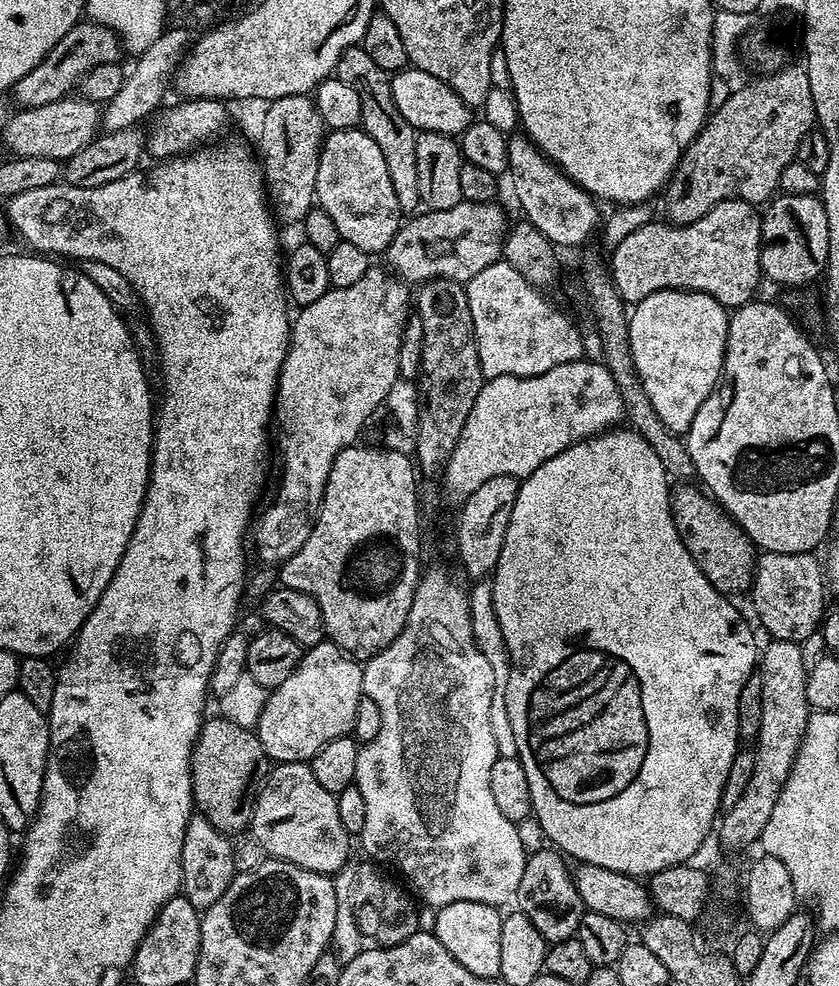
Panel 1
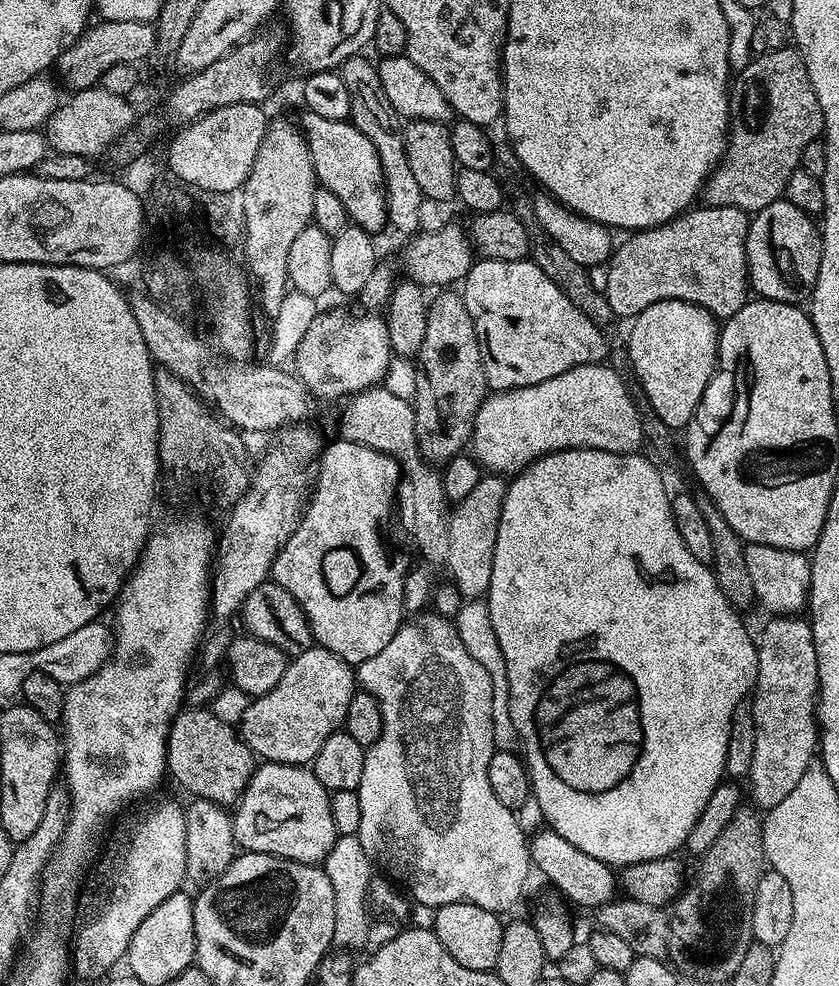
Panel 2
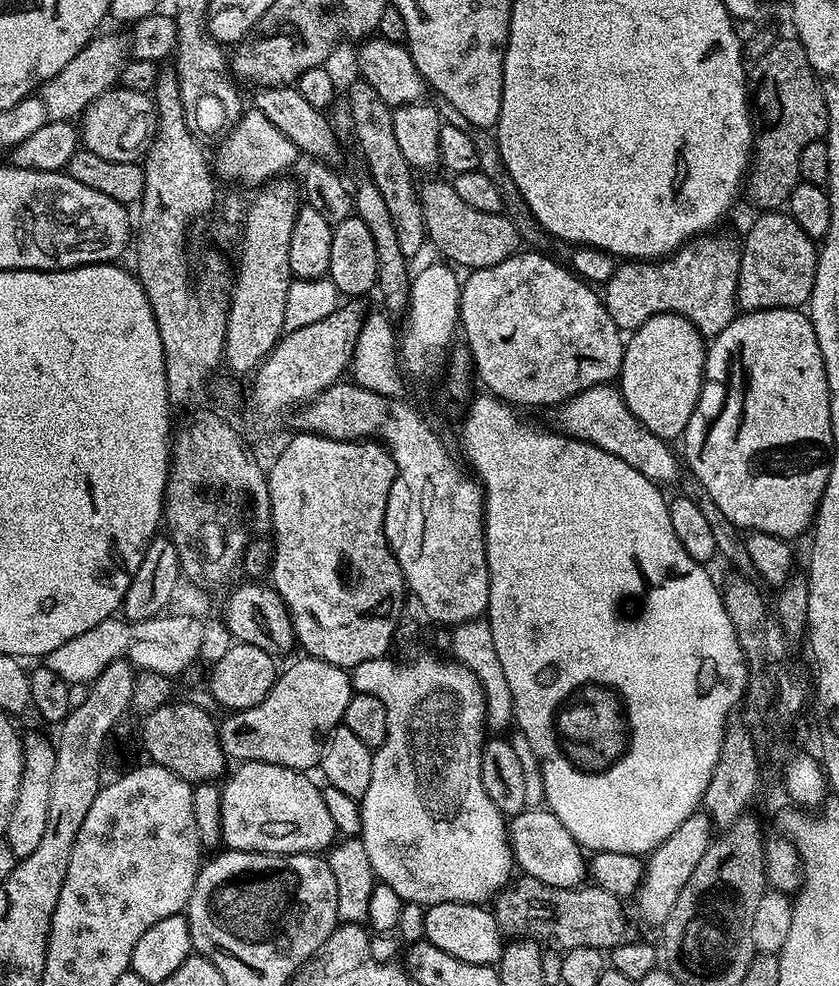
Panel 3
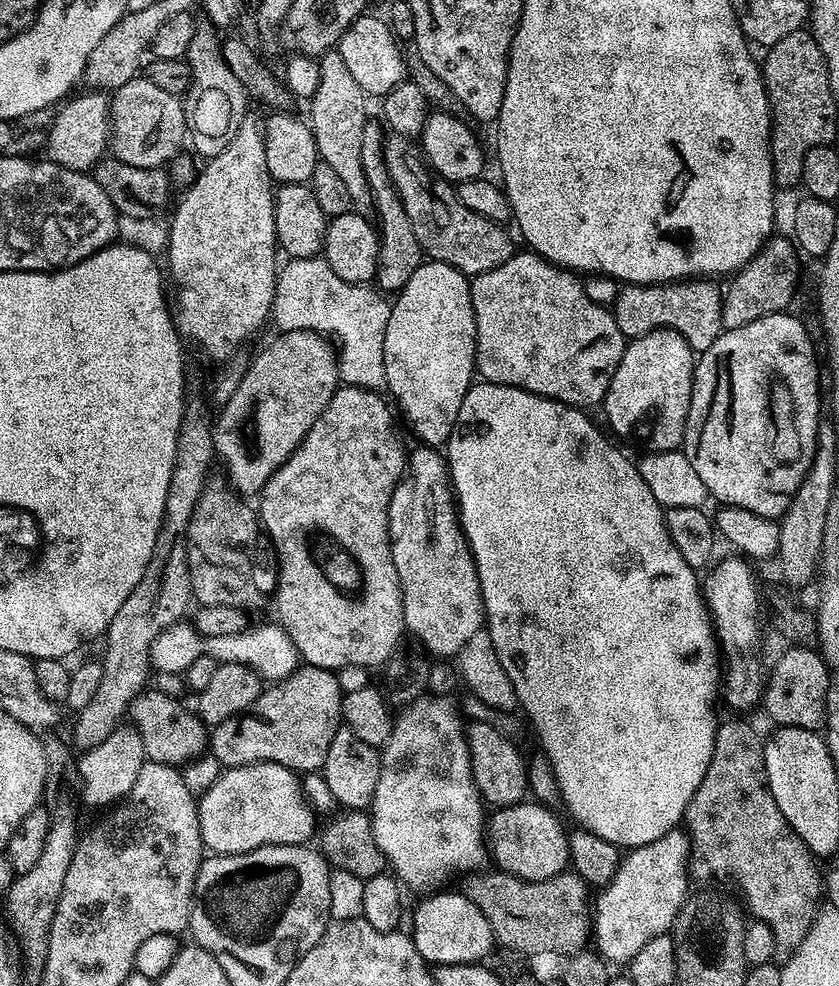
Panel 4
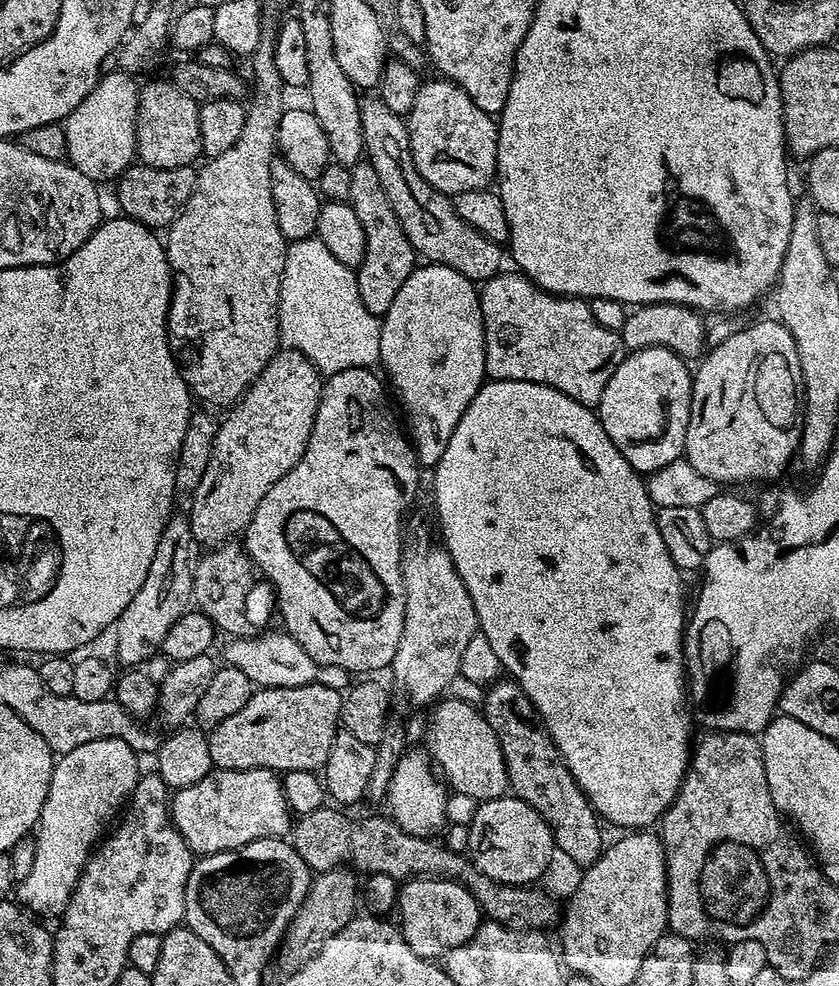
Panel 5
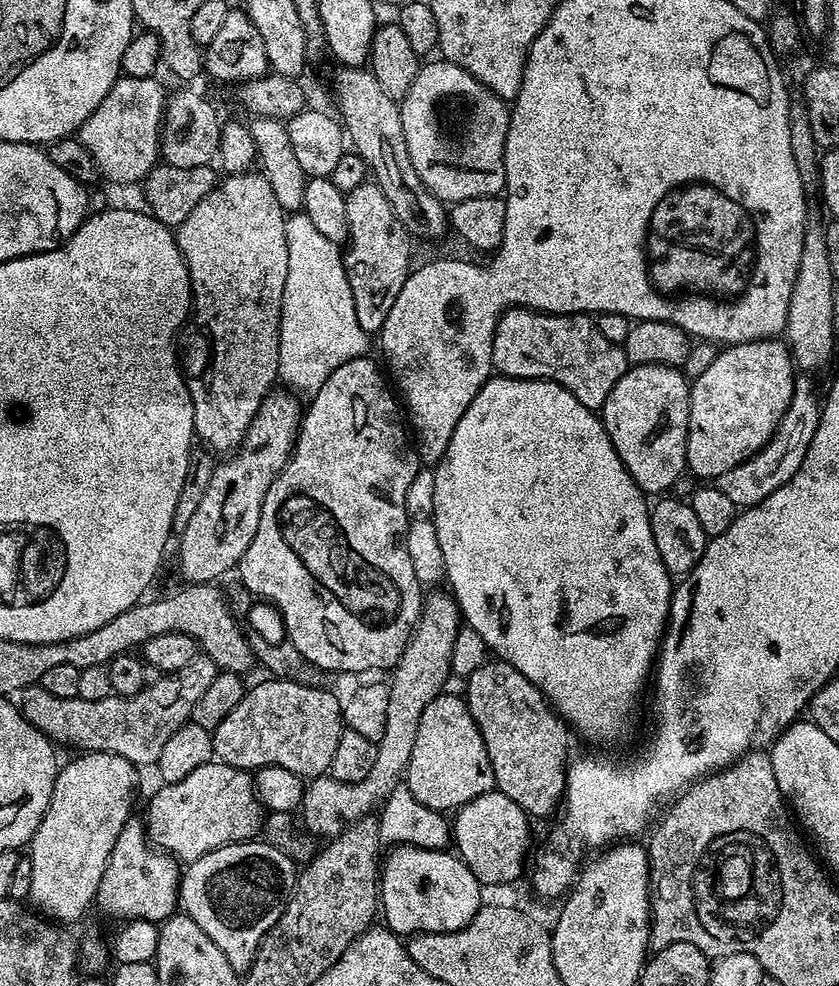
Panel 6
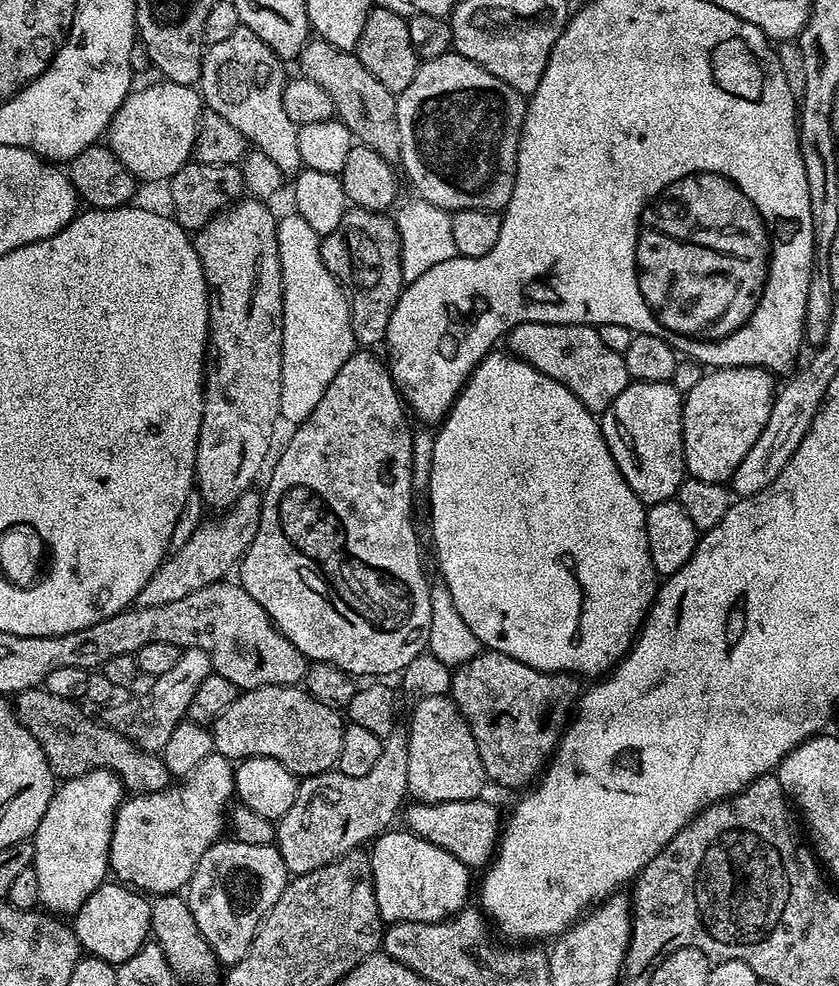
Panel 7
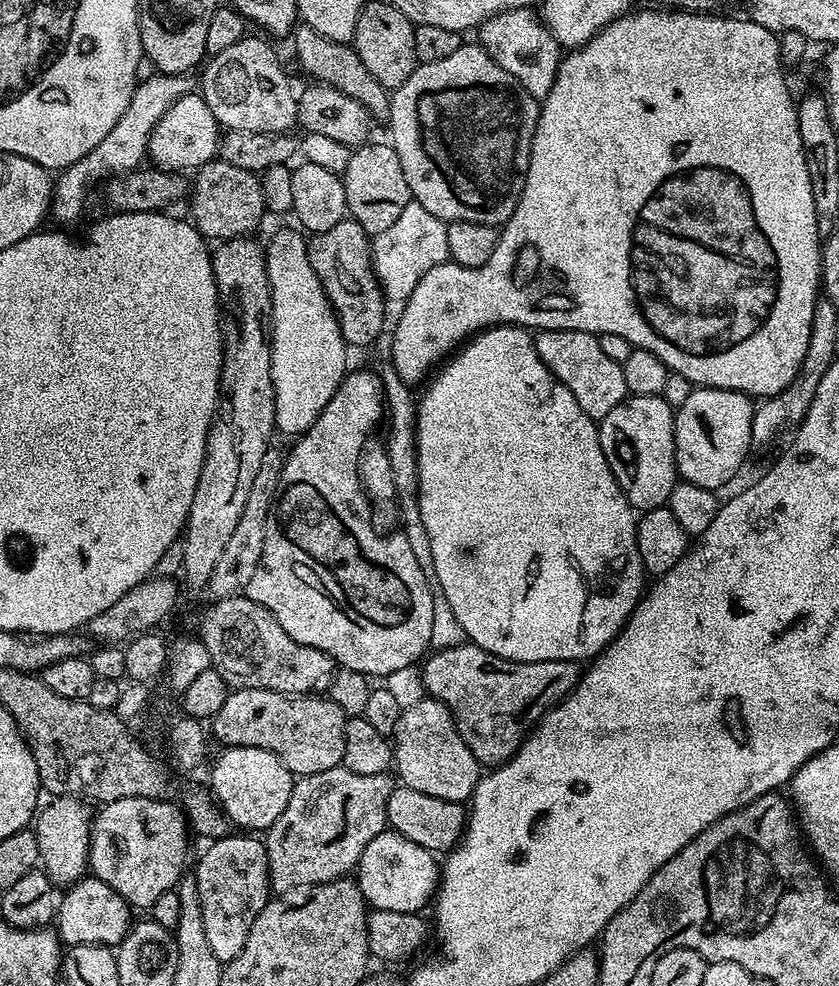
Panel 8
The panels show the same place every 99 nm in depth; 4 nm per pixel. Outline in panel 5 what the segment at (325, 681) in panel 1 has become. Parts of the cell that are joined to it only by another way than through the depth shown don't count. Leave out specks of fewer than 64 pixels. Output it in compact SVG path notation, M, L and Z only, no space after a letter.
M301 682L293 688L253 691L250 702L246 702L238 714L230 714L226 722L207 733L213 765L243 772L251 768L268 768L277 774L323 769L340 728L341 699L341 689L315 682Z

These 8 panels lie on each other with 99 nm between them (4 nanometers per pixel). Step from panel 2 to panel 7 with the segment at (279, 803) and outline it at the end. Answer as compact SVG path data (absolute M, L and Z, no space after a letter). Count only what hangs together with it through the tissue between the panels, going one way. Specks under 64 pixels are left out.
M214 750L191 776L161 792L129 795L113 822L108 860L111 875L141 894L158 897L179 893L194 874L202 854L221 839L230 808L228 799L233 799L235 790L233 761Z

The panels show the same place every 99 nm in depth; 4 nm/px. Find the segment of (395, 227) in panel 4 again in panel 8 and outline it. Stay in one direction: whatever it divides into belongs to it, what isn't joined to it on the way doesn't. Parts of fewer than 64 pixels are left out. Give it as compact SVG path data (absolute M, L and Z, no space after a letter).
M345 218L342 222L338 222L338 226L330 226L330 230L315 233L308 240L308 257L310 258L310 266L314 266L314 274L318 274L318 282L322 282L322 290L326 294L326 298L336 311L336 321L342 330L344 343L353 349L364 348L367 344L374 343L384 332L386 297L376 279L368 233L362 230L362 226L358 226L356 220Z

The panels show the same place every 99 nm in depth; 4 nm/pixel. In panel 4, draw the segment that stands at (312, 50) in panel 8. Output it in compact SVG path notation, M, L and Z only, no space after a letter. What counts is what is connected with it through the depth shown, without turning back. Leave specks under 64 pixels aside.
M392 134L385 139L386 170L406 210L406 218L410 218L410 226L414 226L414 238L418 238L421 253L428 260L454 266L457 273L468 278L502 266L502 262L514 255L509 229L490 222L490 218L482 218L482 214L474 214L474 210L466 210L466 206L458 202L455 187L431 171L421 156L422 149L411 136Z

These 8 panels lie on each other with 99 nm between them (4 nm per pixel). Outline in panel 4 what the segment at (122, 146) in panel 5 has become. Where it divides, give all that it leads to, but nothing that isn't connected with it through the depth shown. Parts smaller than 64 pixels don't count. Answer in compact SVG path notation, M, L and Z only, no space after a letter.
M88 90L85 93L85 96L73 95L67 102L61 103L46 132L47 159L66 170L82 173L95 169L105 159L112 134L109 97L99 90Z

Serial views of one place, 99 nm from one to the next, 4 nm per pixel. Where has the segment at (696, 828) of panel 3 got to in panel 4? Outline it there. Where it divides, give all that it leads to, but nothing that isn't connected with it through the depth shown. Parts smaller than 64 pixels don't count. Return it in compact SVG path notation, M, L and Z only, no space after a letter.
M674 827L666 834L662 834L662 838L658 838L646 846L631 849L617 864L611 880L602 890L595 893L591 939L594 944L596 940L595 951L609 965L627 965L628 961L634 958L634 954L638 954L638 950L642 950L642 946L646 946L646 942L650 942L650 938L658 938L671 929L681 906L690 896L690 892L688 892L688 884L690 885L689 855L687 831Z

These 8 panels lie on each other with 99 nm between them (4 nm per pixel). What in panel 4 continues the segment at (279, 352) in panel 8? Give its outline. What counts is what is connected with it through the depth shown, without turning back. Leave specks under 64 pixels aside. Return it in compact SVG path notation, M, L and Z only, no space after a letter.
M323 255L310 258L289 259L288 265L279 269L276 278L276 297L272 303L271 323L277 324L280 332L290 330L310 330L329 338L340 336L338 343L338 363L340 378L345 385L353 388L383 389L386 385L386 366L384 365L384 335L386 322L390 322L391 303L375 287L367 284L351 284L338 278L334 270L324 261Z

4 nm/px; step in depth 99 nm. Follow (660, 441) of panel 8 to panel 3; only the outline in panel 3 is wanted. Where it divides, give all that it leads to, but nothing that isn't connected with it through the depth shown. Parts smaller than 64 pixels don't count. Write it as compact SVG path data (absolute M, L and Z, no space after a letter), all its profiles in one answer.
M673 312L652 316L627 337L618 377L620 396L650 434L669 442L683 437L704 384L705 355L705 337L685 316Z

